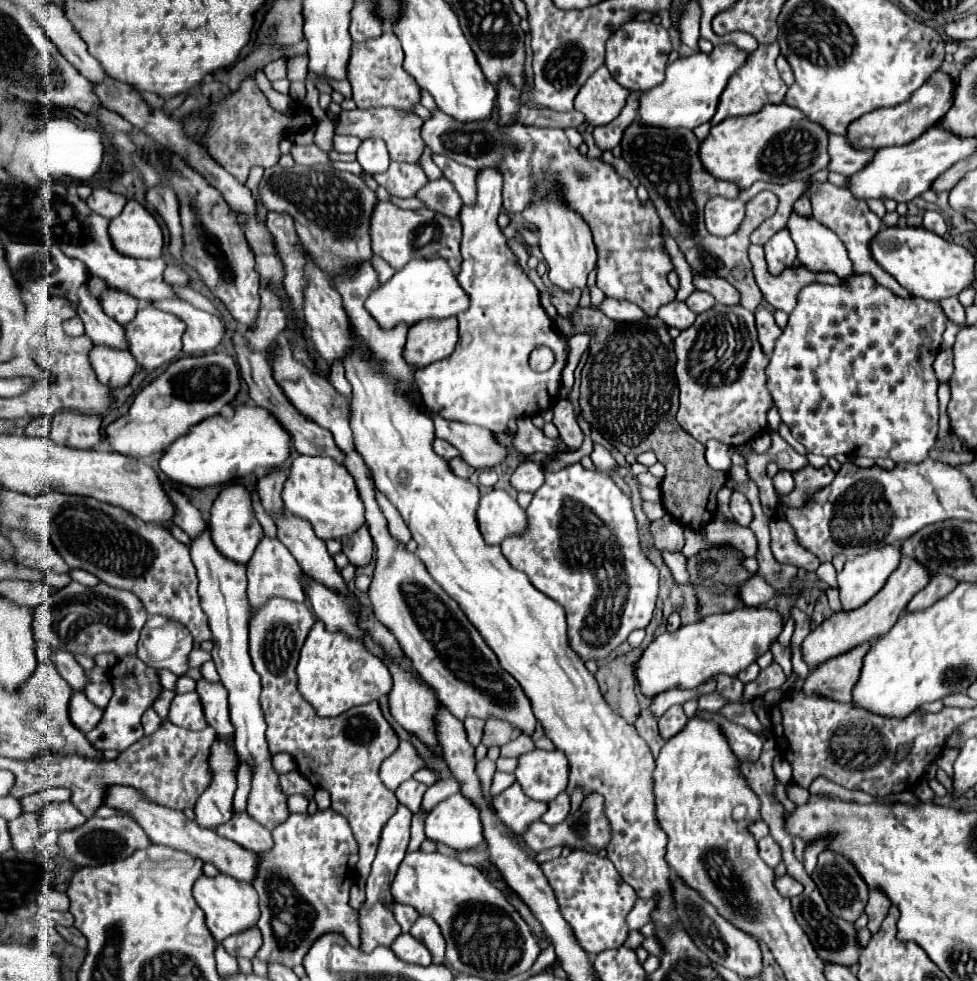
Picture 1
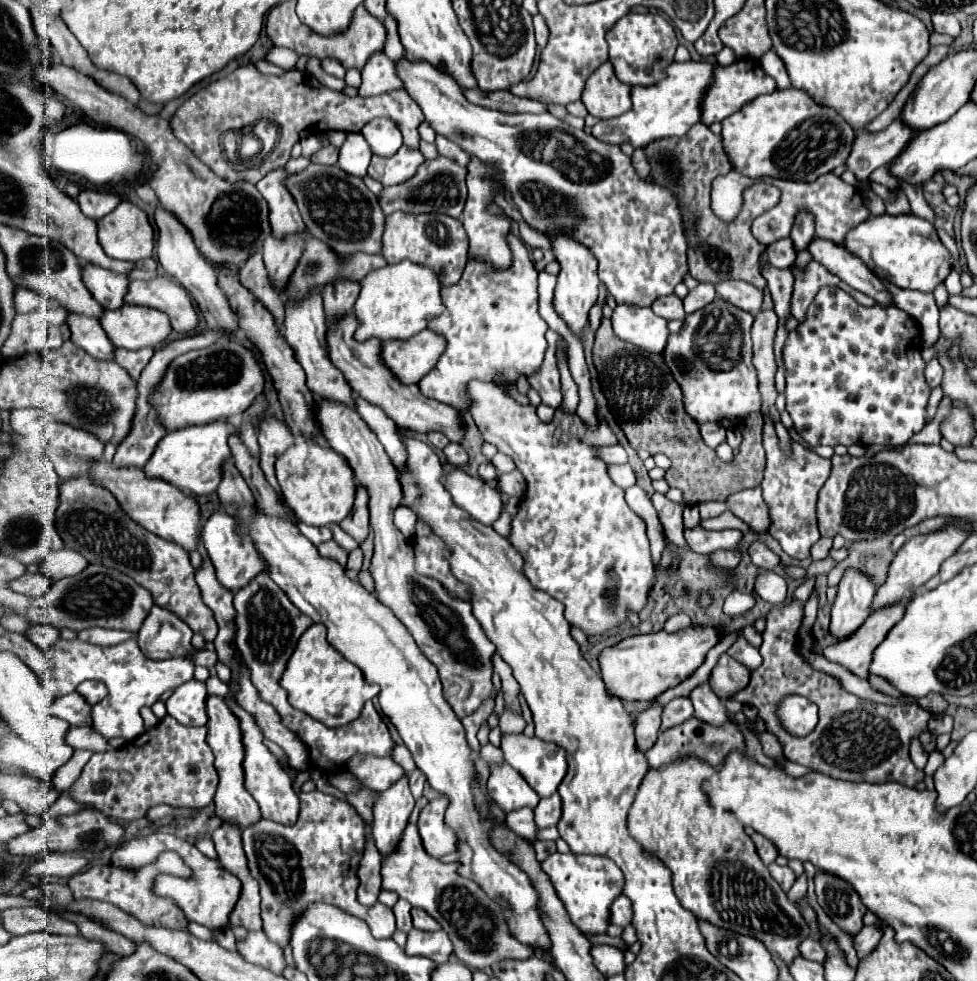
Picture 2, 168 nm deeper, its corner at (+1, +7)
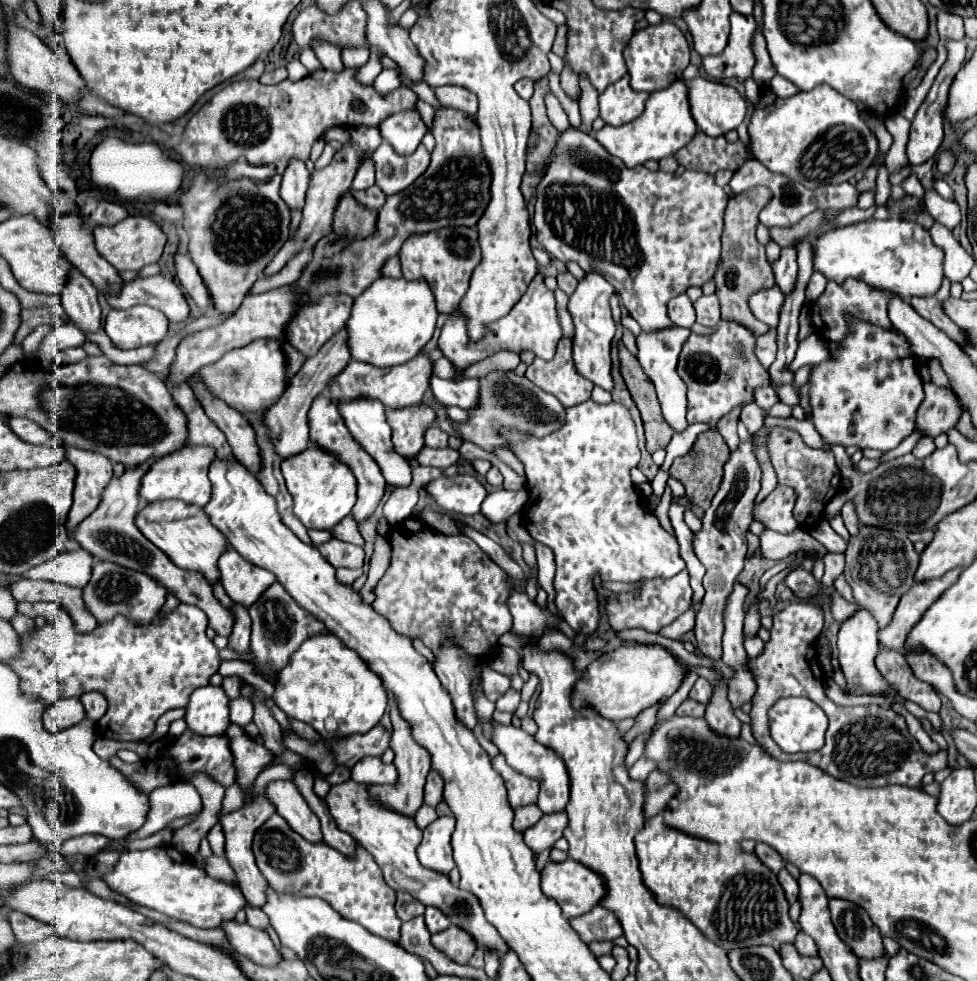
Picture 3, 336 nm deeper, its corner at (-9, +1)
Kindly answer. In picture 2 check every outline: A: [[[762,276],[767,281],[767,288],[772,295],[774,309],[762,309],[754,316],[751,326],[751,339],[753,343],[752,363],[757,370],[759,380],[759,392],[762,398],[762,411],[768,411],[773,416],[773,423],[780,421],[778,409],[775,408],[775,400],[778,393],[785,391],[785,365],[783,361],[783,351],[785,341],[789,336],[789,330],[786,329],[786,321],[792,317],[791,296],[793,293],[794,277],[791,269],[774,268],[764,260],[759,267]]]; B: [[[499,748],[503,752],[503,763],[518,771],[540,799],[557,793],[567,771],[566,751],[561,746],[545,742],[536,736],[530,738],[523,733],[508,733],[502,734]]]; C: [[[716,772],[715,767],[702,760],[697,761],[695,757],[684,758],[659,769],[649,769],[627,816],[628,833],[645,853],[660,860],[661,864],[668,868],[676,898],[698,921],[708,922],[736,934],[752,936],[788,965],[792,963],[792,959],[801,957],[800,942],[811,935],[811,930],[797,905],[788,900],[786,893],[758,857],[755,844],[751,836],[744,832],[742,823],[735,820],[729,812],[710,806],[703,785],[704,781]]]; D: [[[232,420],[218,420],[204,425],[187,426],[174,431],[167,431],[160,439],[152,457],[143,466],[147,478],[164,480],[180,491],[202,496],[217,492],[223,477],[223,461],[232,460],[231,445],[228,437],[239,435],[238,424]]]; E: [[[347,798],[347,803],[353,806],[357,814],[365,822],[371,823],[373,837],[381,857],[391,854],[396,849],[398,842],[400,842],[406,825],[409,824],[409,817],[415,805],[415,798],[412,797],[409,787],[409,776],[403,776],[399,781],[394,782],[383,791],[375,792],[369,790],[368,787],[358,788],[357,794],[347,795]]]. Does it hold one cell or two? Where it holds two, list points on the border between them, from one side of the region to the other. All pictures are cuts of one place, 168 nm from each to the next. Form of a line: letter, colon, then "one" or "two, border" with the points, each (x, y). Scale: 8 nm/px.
A: two, border (773, 309), (777, 315), (777, 328), (772, 351), (776, 366), (774, 385), (778, 392)
B: one
C: one
D: one
E: two, border (376, 792), (371, 805), (372, 817), (370, 822)

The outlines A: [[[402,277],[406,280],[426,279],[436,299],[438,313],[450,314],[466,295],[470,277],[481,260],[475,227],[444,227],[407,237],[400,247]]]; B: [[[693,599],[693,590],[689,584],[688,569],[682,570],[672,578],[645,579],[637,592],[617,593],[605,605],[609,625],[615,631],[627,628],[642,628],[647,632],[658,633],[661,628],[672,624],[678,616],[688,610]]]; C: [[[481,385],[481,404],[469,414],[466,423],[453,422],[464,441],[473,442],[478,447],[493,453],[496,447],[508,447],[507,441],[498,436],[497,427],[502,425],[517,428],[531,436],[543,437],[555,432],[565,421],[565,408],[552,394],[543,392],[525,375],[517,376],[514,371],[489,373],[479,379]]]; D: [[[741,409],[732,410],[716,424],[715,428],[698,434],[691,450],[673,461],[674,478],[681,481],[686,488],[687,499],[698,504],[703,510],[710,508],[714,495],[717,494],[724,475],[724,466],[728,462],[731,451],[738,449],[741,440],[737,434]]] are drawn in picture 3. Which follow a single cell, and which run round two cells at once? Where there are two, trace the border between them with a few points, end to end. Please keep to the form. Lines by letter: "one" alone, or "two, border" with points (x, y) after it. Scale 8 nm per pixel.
A: one
B: one
C: one
D: two, border (713, 428), (721, 436), (730, 451)

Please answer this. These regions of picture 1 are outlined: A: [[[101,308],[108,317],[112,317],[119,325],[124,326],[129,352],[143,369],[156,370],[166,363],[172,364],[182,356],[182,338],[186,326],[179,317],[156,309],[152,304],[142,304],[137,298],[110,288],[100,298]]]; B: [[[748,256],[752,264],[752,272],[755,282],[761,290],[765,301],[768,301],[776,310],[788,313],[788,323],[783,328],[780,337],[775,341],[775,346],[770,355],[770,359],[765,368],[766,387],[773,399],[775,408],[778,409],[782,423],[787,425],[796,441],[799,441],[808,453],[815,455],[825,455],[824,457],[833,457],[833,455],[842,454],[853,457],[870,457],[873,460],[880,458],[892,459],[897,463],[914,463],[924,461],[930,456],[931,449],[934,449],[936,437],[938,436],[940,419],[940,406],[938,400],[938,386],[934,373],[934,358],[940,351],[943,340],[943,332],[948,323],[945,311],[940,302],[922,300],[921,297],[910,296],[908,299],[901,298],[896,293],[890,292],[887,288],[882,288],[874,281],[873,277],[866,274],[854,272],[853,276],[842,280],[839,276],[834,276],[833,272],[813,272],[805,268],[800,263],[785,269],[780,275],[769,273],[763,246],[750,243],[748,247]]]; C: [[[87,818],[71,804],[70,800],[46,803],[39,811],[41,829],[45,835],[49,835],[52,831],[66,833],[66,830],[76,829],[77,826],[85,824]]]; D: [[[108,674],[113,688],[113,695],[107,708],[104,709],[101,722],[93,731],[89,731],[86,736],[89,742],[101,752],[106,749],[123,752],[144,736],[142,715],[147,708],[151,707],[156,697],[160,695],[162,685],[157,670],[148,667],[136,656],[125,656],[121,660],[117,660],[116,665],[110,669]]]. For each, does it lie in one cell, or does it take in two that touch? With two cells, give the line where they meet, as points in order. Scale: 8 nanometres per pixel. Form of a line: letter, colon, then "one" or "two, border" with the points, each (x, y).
A: two, border (141, 303), (132, 319), (123, 325)
B: two, border (841, 279), (834, 285), (816, 281), (804, 286), (796, 294), (796, 301), (789, 314)
C: one
D: one

